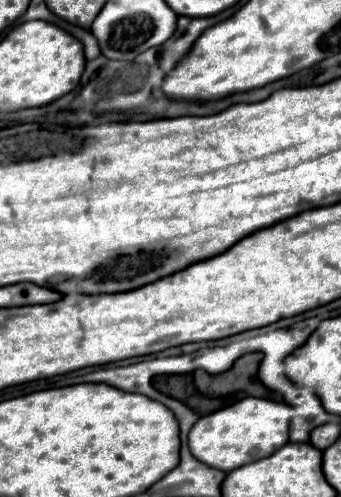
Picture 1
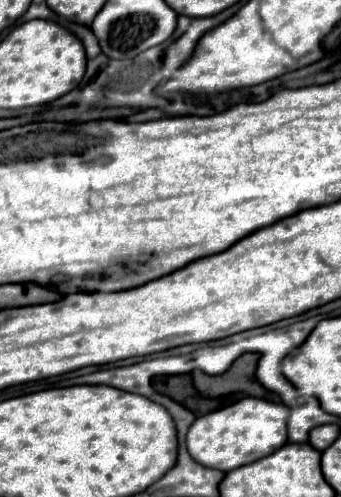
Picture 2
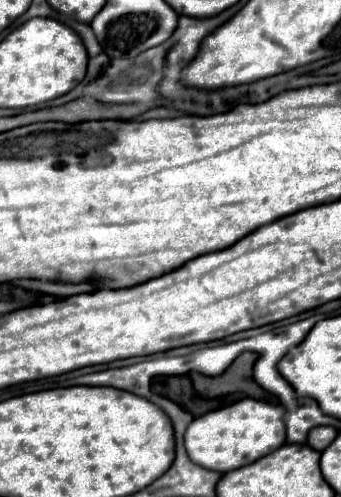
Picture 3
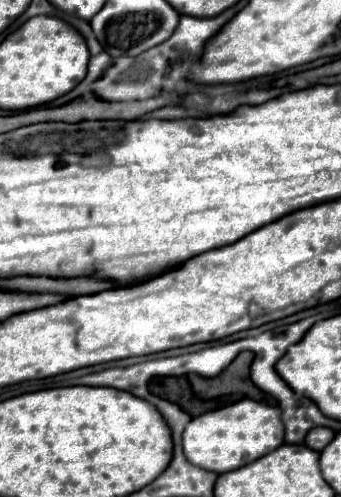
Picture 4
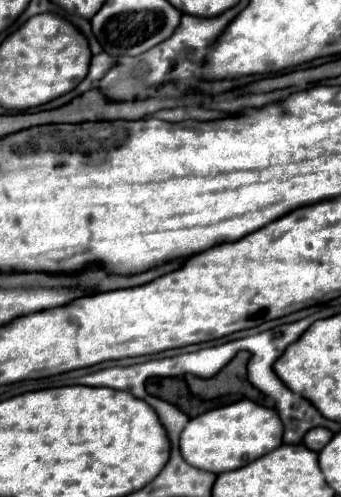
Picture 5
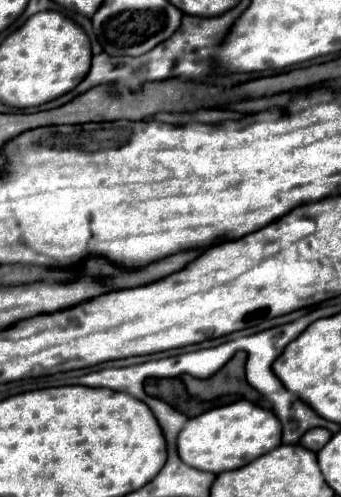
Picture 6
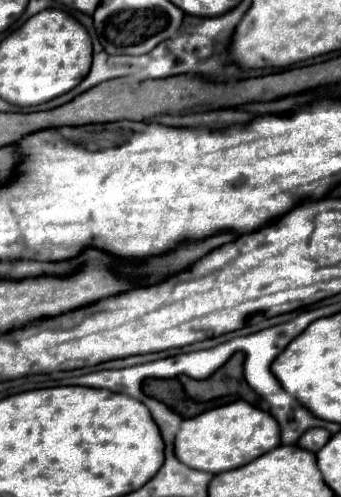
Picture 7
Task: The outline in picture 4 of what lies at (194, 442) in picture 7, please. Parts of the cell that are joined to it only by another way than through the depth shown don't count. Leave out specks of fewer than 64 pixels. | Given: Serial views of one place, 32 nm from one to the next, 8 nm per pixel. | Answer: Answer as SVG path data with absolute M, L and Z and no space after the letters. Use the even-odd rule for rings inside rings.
M250 398L238 400L230 406L210 410L190 420L182 434L182 450L190 464L198 468L208 468L210 472L224 474L230 470L238 470L260 456L276 450L284 444L284 424L280 420L280 408L268 406L262 402L254 402Z

